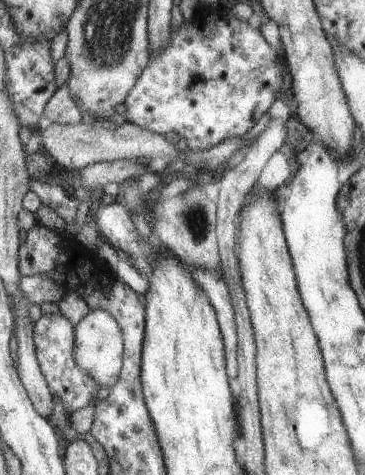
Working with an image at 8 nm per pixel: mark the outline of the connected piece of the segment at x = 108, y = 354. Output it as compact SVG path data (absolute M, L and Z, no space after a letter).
M90 310L77 324L77 359L78 364L88 370L100 386L114 388L121 381L125 365L125 330L113 314L100 310Z

